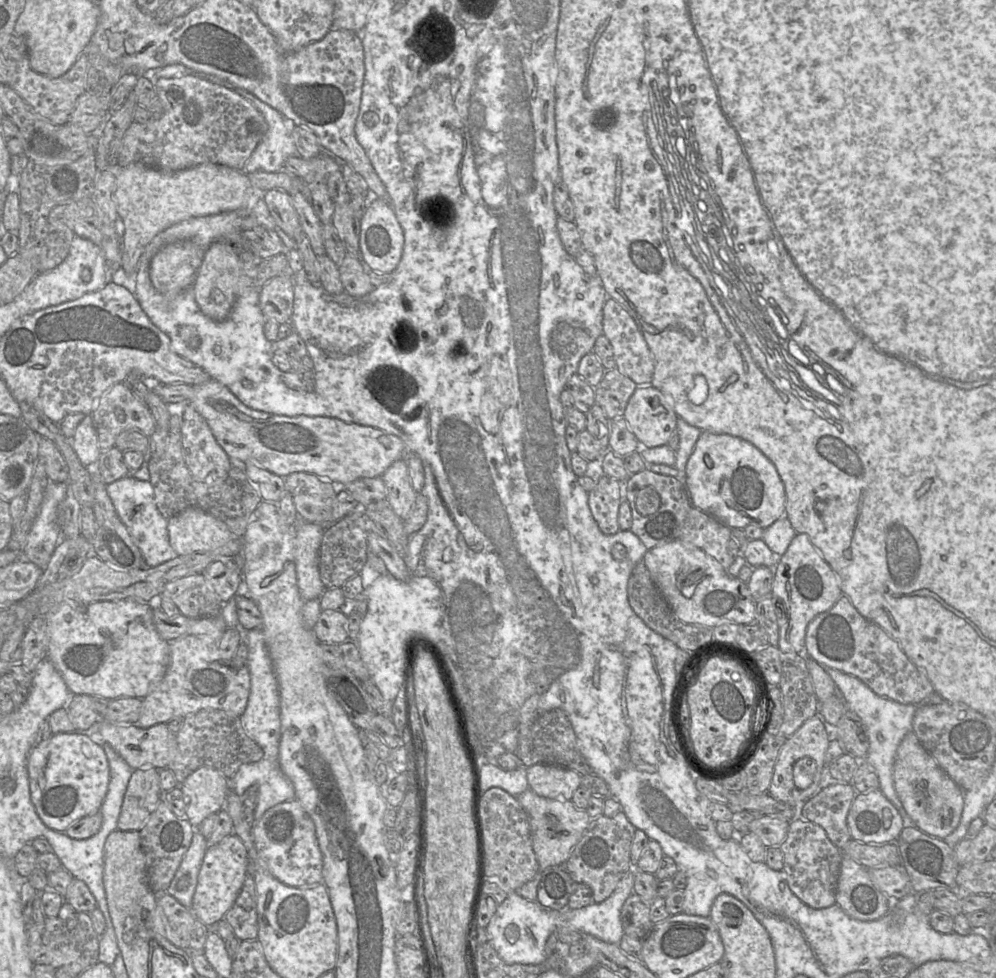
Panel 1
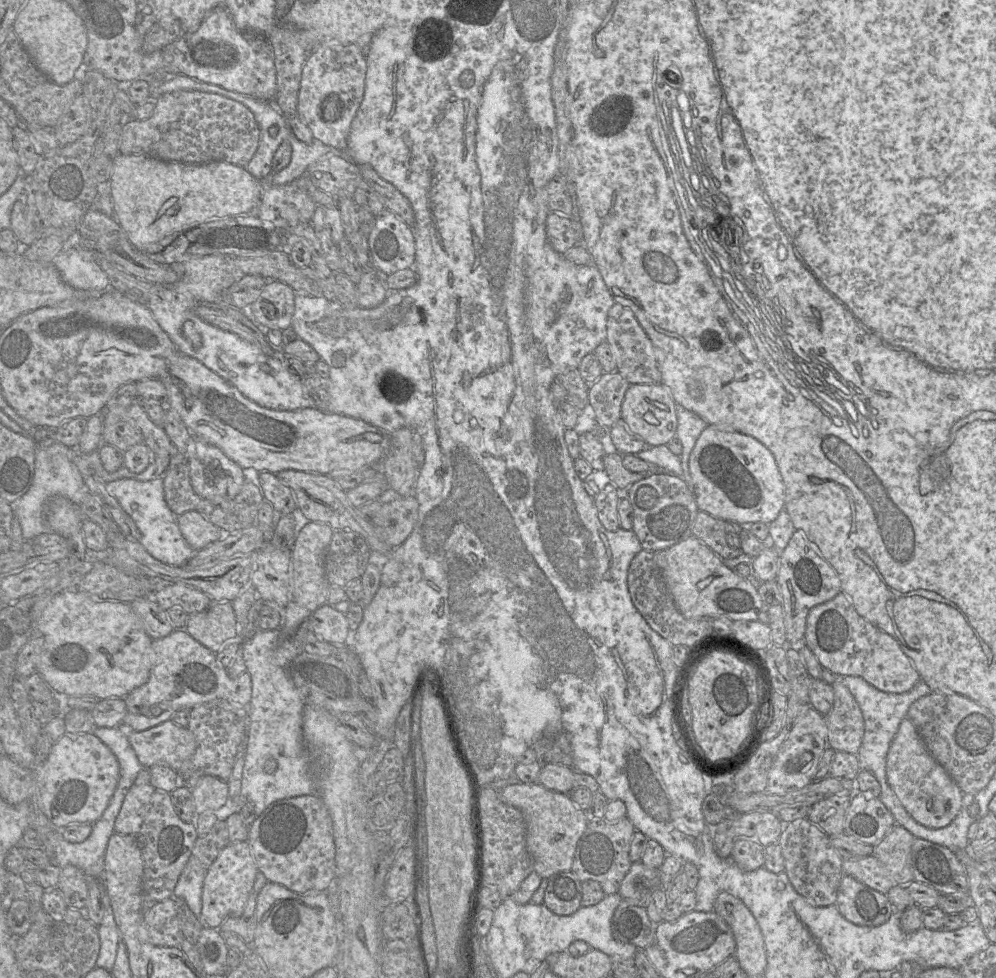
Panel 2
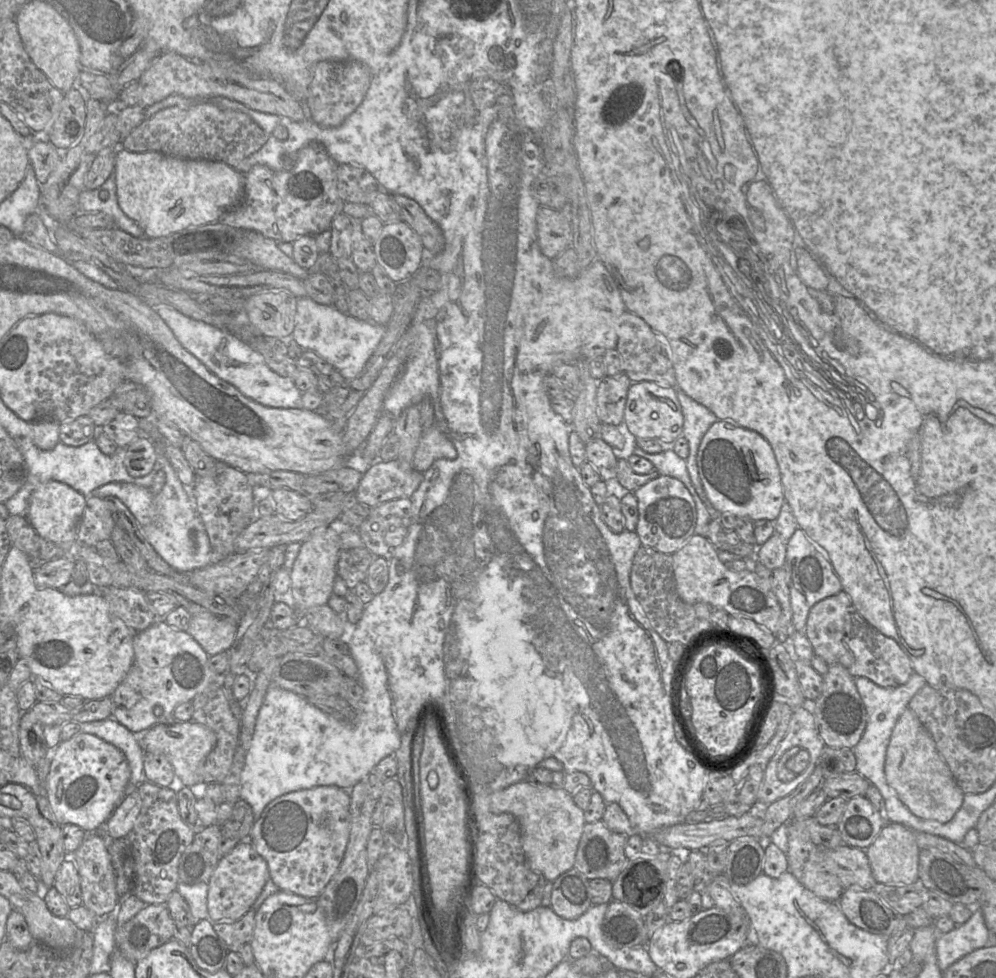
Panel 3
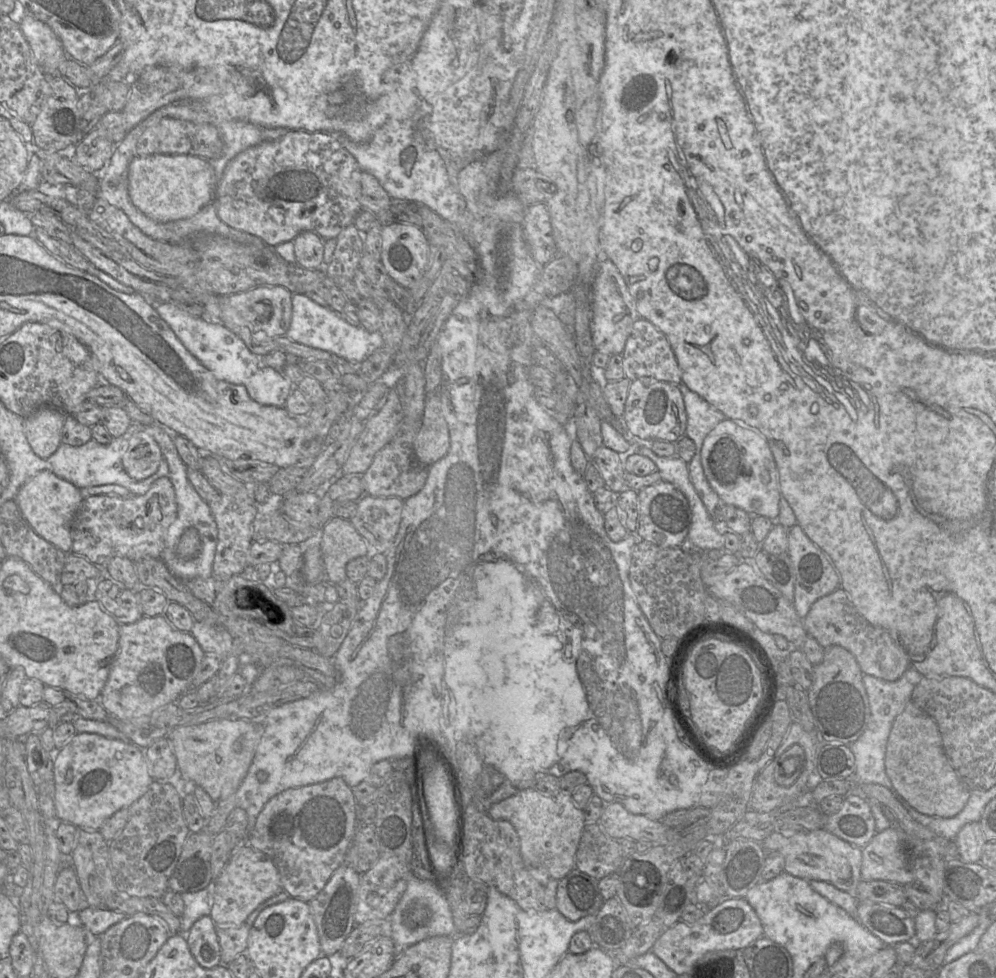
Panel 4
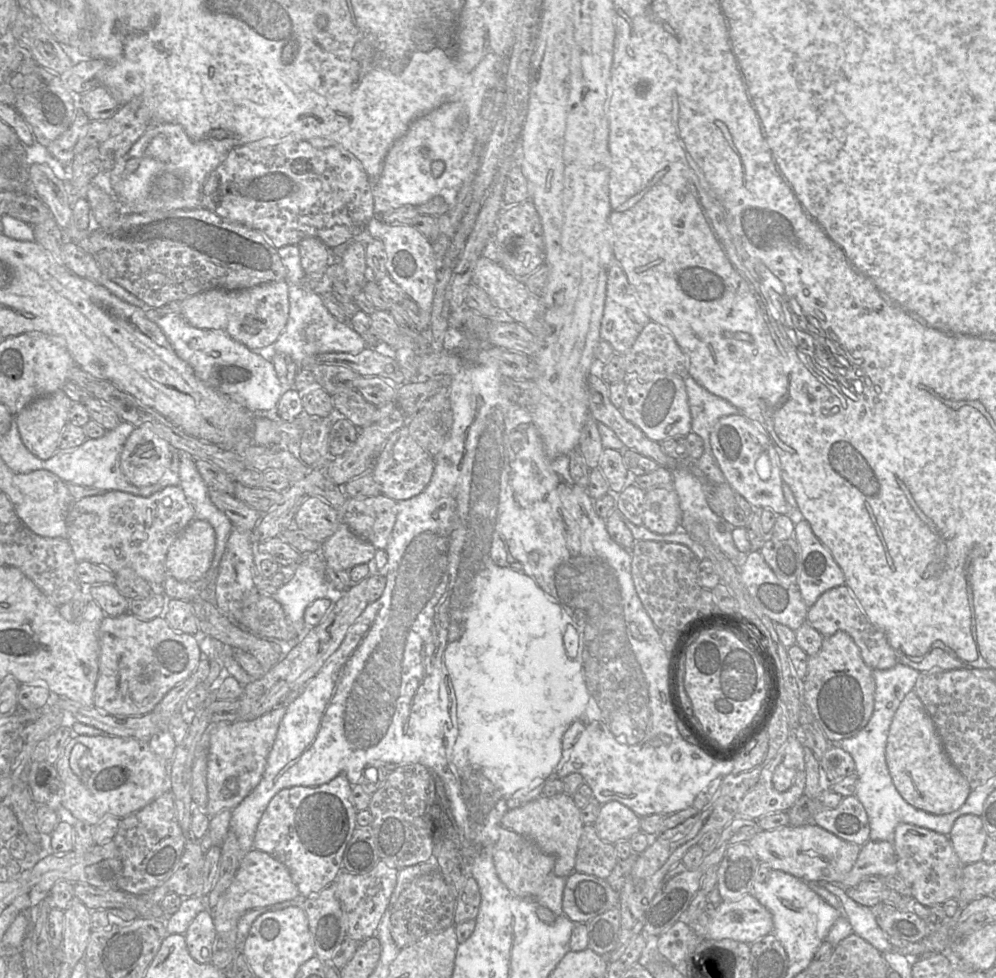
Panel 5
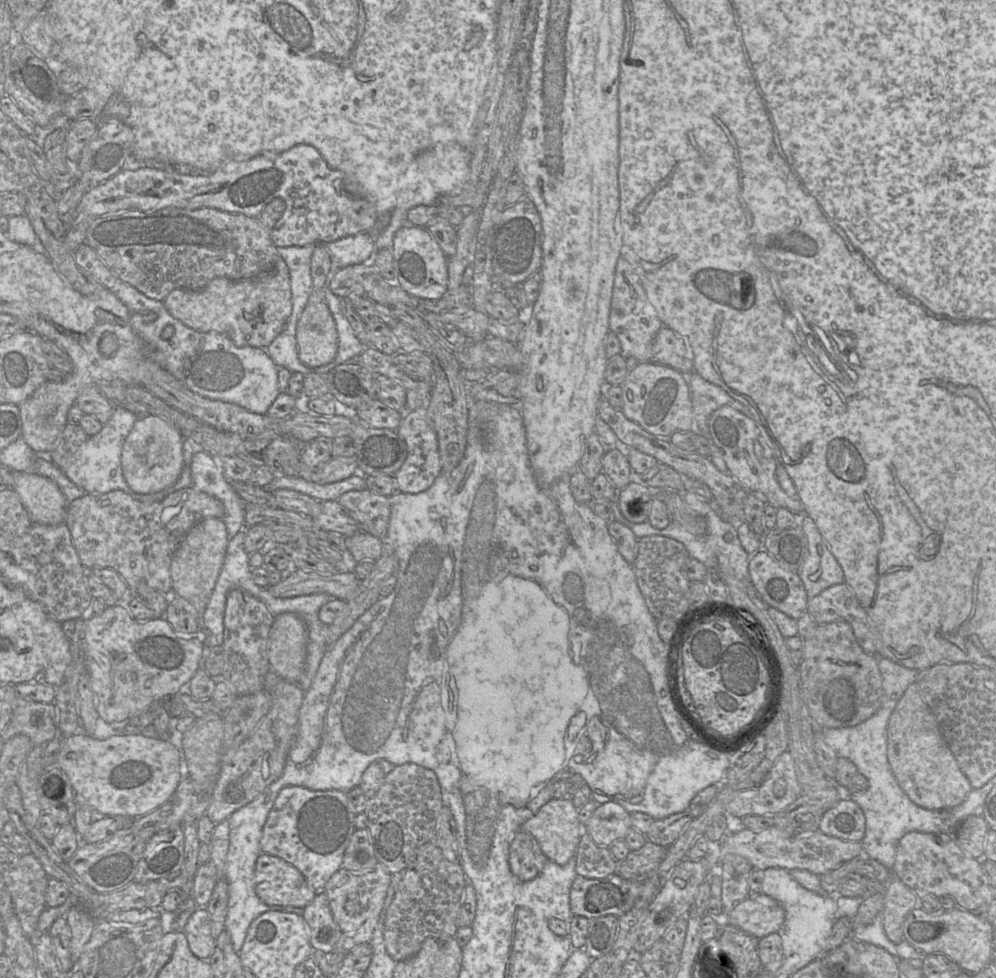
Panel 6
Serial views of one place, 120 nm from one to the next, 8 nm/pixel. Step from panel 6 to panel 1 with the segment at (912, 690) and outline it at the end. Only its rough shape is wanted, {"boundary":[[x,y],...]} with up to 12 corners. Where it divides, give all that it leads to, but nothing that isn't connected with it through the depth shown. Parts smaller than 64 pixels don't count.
{"boundary":[[914,731],[897,748],[893,780],[921,831],[956,829],[964,790]]}

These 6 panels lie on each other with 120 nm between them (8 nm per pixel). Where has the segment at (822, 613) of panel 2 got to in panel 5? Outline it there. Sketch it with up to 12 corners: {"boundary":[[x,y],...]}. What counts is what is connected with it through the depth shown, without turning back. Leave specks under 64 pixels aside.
{"boundary":[[845,584],[820,595],[807,622],[822,636],[849,634],[871,670],[898,663]]}

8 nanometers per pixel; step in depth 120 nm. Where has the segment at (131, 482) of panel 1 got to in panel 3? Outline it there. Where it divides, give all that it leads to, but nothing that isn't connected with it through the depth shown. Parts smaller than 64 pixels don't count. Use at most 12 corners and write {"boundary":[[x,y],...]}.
{"boundary":[[158,446],[158,493],[110,482],[141,534],[175,570],[213,560],[191,490]]}

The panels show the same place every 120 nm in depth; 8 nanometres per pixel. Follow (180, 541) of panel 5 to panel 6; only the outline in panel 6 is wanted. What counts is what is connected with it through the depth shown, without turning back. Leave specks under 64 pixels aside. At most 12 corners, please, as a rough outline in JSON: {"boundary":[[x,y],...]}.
{"boundary":[[218,518],[196,523],[172,558],[173,595],[203,615],[228,546]]}

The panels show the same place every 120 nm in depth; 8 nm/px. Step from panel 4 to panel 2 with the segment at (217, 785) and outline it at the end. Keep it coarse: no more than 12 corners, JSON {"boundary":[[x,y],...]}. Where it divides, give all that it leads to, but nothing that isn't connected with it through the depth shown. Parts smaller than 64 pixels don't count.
{"boundary":[[170,719],[126,730],[141,765],[176,772],[196,751],[193,733]]}

